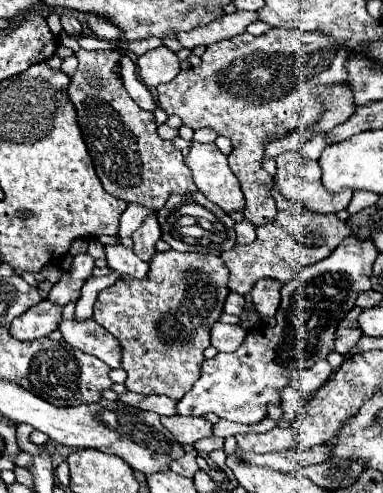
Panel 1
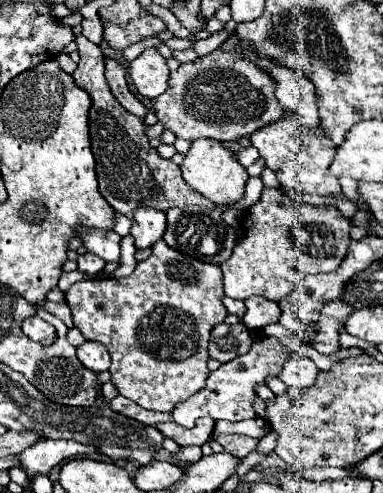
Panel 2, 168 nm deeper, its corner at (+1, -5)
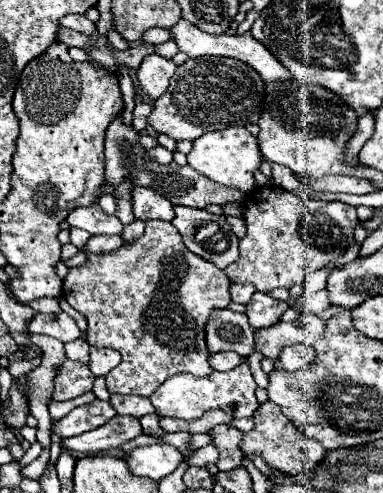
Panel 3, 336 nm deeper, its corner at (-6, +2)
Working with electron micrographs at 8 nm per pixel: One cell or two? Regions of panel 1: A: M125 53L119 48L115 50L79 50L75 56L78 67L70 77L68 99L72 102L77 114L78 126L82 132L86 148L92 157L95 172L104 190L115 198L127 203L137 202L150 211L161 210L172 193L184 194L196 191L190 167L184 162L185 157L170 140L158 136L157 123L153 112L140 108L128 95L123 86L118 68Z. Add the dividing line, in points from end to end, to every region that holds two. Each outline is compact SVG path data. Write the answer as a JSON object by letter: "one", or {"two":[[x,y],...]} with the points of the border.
{"A":"one"}

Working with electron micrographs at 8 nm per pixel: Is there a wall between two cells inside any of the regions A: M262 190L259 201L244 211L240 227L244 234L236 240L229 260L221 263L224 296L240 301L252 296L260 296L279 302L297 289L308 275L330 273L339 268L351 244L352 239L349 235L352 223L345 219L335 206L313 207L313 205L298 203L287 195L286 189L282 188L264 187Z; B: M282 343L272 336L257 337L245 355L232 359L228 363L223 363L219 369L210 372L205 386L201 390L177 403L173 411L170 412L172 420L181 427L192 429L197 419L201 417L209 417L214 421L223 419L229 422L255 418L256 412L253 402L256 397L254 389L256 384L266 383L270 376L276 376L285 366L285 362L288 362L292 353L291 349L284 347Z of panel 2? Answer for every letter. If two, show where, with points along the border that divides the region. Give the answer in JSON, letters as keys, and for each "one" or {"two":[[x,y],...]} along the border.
{"A":"one","B":"one"}

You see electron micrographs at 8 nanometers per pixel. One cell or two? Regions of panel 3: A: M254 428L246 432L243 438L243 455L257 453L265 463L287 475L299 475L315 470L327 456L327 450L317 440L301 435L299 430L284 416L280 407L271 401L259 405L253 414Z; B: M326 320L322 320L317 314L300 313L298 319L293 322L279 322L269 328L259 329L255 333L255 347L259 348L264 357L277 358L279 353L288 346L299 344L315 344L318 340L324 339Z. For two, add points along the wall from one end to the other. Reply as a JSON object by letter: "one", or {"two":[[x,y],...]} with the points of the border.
{"A":"one","B":"one"}

